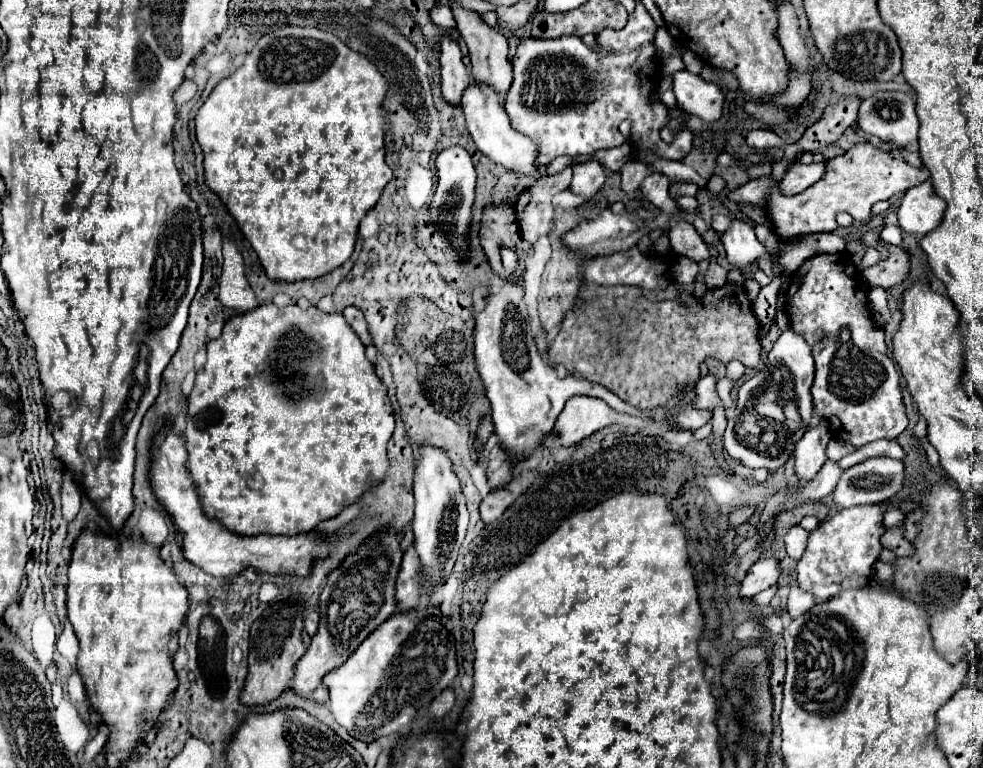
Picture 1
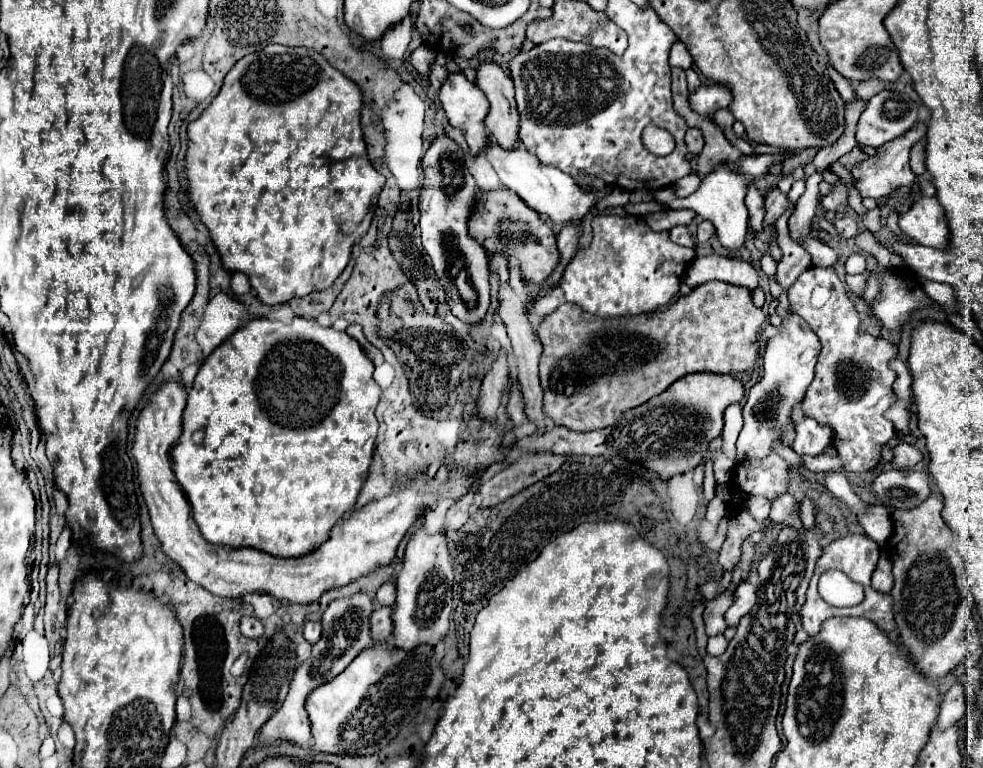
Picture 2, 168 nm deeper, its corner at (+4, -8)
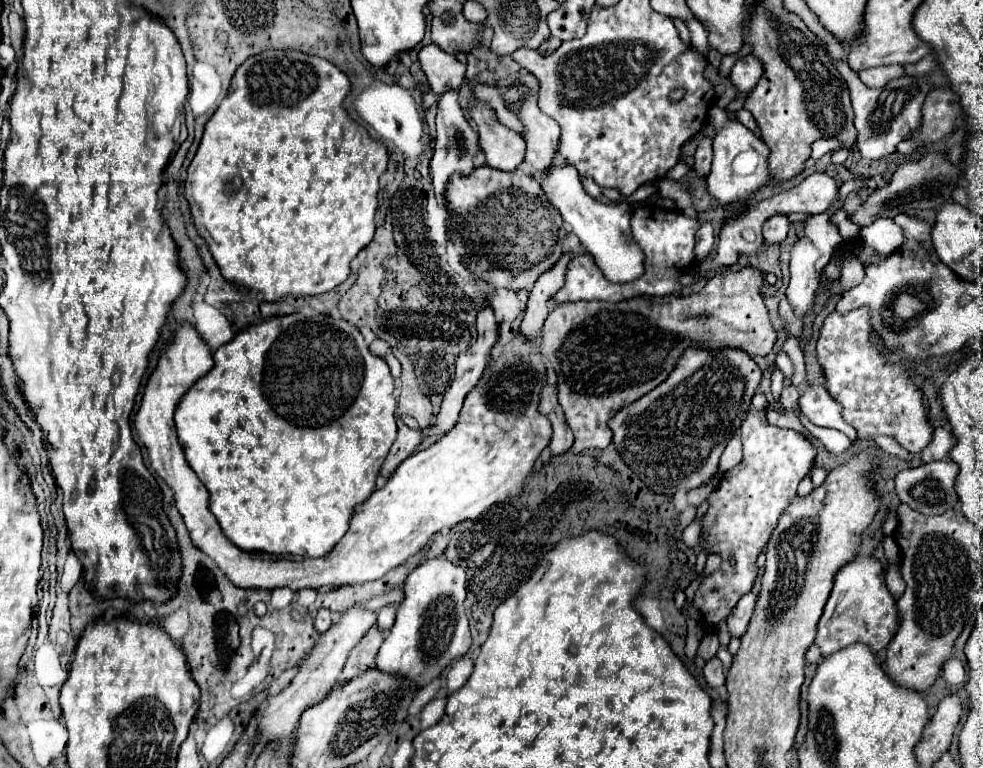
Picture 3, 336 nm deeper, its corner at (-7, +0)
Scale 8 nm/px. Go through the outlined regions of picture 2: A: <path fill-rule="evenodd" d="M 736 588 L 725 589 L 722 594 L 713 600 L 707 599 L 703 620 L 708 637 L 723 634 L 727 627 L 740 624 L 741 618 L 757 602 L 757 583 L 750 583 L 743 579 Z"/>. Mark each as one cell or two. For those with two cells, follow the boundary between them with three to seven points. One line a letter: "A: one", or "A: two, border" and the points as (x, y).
A: two, border (733, 589), (731, 603), (723, 615), (724, 621), (728, 626)

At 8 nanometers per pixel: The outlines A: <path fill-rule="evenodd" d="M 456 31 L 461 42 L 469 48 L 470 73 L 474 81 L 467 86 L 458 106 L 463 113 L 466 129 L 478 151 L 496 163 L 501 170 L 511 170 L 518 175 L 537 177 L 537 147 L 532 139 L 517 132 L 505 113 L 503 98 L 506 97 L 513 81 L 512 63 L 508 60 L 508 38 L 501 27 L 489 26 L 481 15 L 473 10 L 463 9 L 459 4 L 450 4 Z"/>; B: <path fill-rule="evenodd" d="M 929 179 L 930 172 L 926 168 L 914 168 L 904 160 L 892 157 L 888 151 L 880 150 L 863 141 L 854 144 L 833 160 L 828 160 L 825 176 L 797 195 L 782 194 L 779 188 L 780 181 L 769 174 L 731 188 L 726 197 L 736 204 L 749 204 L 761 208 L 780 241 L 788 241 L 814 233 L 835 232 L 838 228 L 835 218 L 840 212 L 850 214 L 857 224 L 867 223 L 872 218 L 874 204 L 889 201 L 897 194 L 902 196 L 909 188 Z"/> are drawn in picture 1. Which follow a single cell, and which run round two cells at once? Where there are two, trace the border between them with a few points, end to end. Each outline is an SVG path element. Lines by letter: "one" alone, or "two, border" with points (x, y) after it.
A: two, border (474, 81), (490, 85), (503, 97)
B: one

